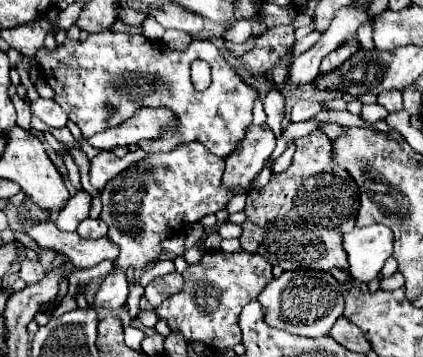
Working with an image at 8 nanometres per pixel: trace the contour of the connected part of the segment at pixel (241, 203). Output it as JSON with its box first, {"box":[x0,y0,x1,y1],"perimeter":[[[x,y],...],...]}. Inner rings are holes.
{"box":[225,192,247,212],"perimeter":[[[247,192],[235,194],[235,196],[225,204],[225,210],[227,210],[227,212],[243,212],[243,208],[245,208],[245,198],[247,198]]]}

